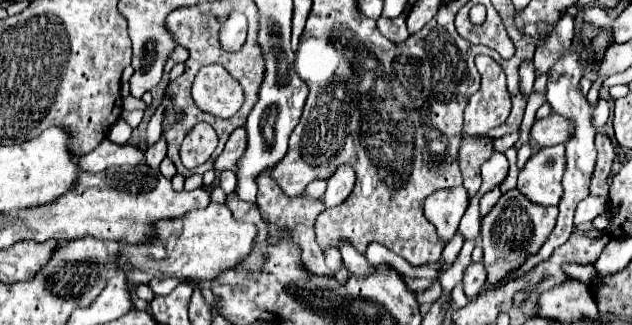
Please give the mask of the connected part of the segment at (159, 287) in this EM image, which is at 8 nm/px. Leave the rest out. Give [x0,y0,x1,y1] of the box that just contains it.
[149,277,183,295]

